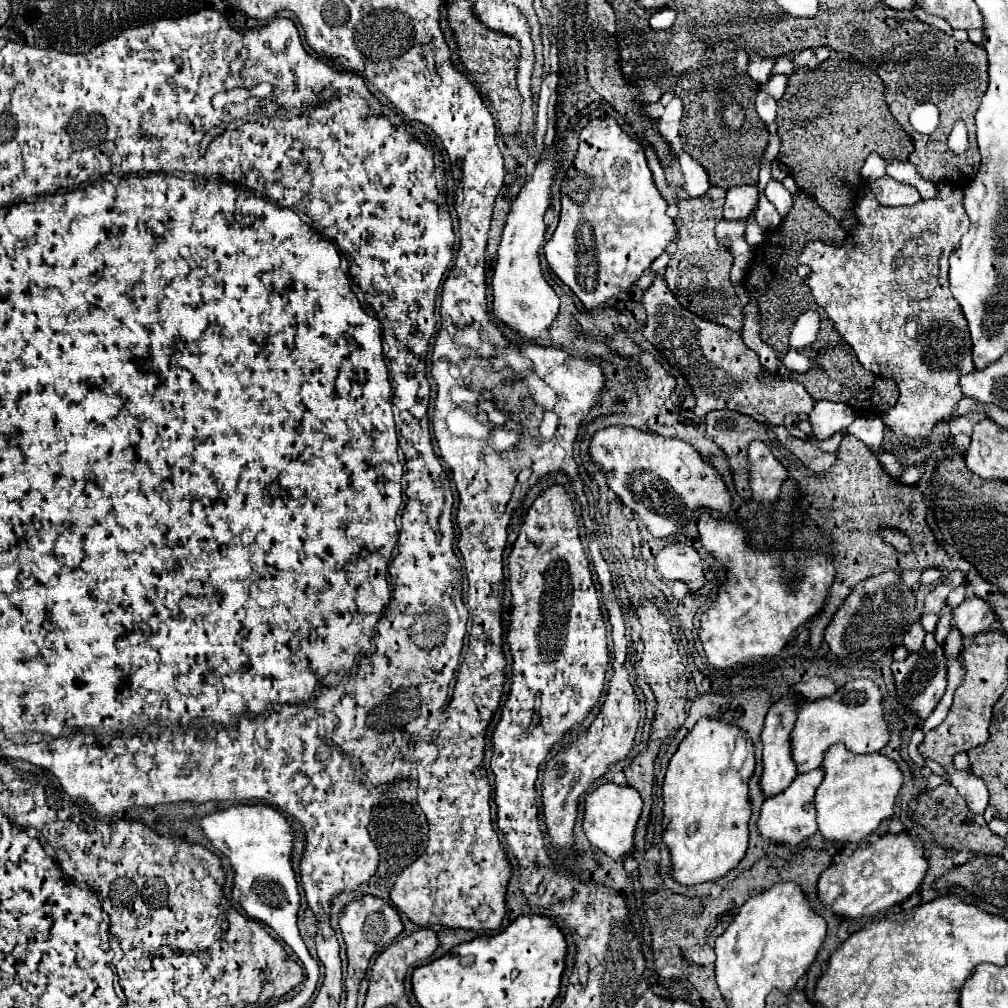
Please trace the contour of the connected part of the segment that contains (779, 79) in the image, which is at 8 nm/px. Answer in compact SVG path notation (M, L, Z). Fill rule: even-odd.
M785 74L771 76L768 81L762 85L762 89L773 99L778 101L785 93L788 77Z

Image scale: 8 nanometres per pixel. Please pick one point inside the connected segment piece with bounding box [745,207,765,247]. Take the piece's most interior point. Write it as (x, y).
(754, 234)

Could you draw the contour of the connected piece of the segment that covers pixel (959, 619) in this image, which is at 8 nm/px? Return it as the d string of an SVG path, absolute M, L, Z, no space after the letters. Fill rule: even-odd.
M971 595L955 609L951 625L957 627L965 637L973 637L977 633L989 631L995 621L997 615L993 607L987 605L987 601L983 601L981 597Z

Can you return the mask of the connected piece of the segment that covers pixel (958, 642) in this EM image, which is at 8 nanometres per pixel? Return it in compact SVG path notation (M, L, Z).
M951 629L951 633L949 633L949 637L945 639L945 657L949 659L949 657L957 657L957 653L961 651L961 647L963 647L963 641L965 641L965 637L957 631L957 629Z

